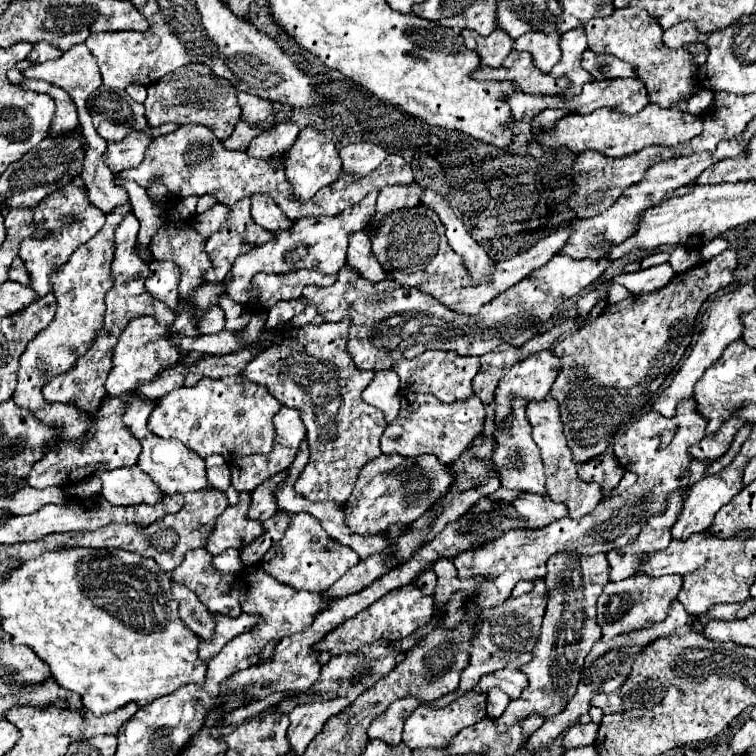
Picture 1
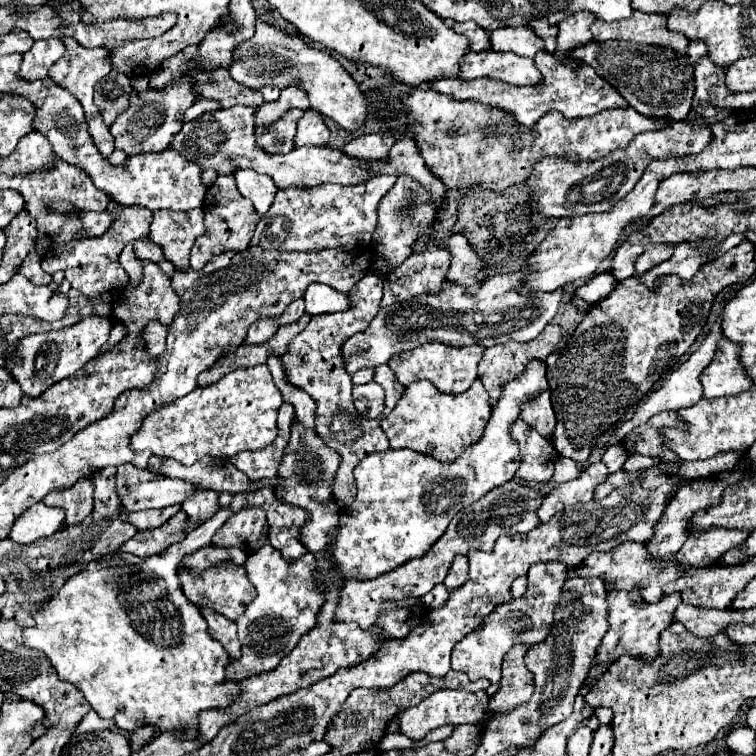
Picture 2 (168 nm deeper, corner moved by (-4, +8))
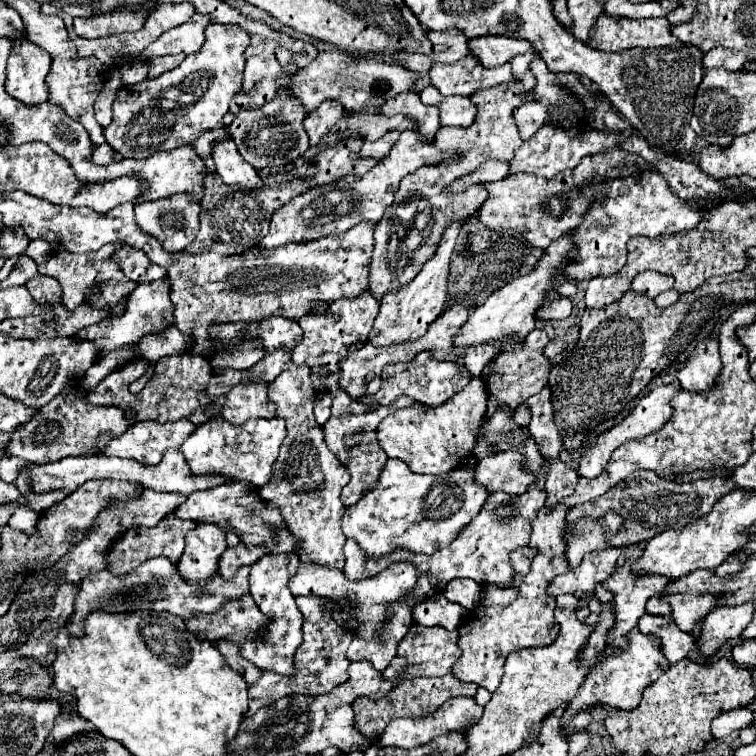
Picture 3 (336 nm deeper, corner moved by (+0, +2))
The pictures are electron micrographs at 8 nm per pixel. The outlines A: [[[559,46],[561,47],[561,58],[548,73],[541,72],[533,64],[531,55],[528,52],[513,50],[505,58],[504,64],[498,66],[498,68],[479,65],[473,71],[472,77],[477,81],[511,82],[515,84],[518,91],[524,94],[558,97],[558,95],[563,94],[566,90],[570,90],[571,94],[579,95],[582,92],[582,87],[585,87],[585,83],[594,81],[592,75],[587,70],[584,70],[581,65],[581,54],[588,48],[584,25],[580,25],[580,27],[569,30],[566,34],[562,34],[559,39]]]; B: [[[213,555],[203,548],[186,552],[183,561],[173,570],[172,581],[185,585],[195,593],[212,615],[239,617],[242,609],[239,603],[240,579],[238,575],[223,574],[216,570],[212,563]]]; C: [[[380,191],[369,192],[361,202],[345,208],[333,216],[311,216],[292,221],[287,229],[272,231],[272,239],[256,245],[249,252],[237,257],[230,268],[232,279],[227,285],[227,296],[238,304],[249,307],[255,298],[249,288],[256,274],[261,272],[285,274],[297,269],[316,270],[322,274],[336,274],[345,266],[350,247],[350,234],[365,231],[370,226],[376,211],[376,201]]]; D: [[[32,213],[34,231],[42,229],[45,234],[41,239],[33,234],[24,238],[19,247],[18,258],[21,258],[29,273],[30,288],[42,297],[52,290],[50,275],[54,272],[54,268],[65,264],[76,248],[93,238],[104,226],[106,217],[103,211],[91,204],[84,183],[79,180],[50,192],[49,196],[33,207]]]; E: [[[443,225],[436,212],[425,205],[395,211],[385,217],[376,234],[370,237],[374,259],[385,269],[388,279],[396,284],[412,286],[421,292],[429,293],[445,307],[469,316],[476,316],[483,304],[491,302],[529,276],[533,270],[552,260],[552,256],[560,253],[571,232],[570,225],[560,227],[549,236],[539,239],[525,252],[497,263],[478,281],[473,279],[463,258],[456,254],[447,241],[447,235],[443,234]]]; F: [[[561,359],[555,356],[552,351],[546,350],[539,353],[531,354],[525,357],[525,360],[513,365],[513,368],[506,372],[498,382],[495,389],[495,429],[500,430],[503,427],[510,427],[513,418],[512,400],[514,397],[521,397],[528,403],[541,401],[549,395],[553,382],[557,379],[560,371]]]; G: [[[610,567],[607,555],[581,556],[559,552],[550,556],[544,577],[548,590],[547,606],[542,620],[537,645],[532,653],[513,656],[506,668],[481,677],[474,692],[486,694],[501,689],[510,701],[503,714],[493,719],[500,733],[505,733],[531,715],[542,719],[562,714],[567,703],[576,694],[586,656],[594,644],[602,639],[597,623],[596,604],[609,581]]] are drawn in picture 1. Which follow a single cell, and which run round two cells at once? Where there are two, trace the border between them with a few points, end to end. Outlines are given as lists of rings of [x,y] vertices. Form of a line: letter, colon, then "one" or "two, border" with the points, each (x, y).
A: two, border (548, 73), (555, 78), (564, 77), (569, 83), (568, 89)
B: one
C: one
D: one
E: one
F: one
G: two, border (531, 653), (530, 658), (519, 667), (526, 675), (527, 685), (519, 695), (510, 699)

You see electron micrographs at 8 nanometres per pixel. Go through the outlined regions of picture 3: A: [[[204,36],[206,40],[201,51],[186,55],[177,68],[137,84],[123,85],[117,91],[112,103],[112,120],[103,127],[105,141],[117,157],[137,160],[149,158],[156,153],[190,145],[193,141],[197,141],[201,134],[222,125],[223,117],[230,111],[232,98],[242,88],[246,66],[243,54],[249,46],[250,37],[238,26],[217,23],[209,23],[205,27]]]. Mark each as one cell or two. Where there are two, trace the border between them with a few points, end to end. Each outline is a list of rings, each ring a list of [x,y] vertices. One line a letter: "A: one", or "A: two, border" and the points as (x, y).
A: one

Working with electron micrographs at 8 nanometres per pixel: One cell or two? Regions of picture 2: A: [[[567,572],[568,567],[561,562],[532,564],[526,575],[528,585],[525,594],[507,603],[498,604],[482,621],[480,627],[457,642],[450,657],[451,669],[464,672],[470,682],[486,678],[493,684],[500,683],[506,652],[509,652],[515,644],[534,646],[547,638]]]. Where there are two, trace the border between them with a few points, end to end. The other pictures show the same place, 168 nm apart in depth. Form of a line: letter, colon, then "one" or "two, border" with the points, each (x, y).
A: one

